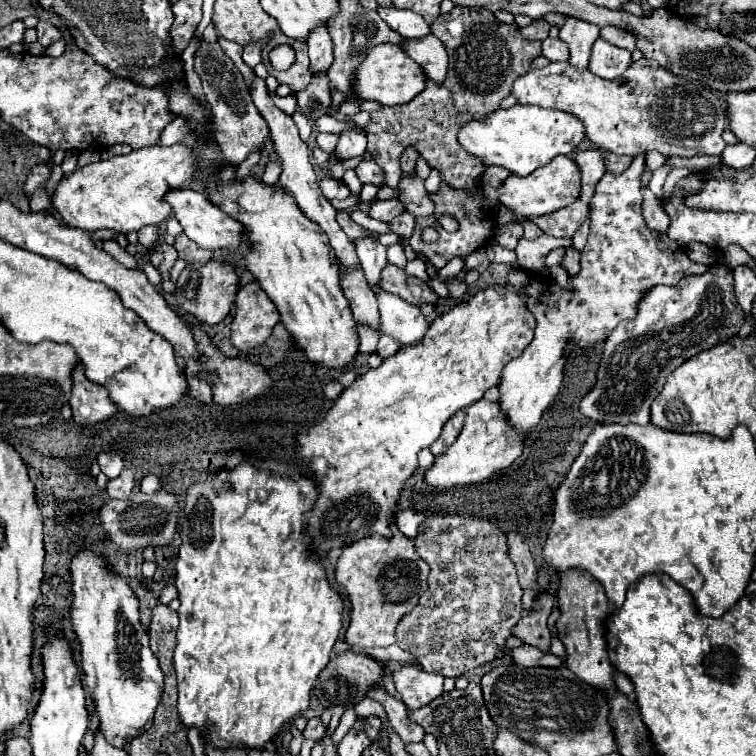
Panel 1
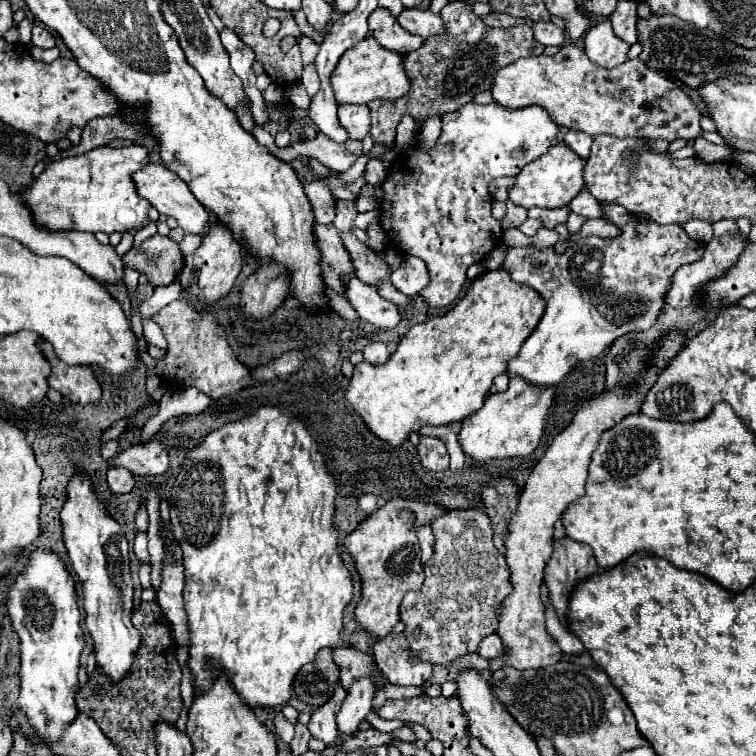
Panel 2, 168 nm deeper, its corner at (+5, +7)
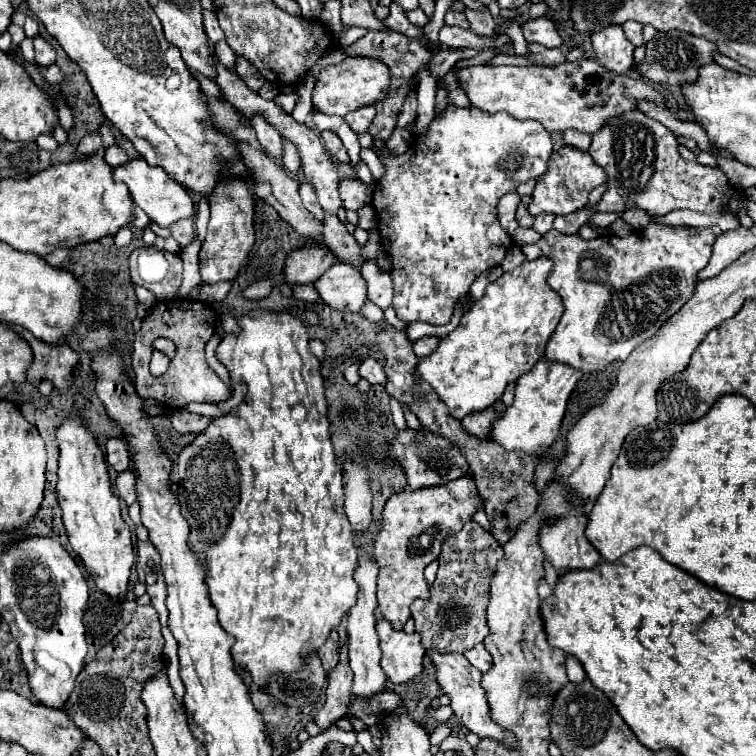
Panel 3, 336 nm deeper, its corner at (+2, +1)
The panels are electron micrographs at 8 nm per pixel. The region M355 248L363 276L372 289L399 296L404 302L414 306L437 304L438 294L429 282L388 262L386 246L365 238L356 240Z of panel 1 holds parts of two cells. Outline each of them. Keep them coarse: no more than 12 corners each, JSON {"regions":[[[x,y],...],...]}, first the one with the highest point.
{"regions":[[[356,240],[355,248],[367,283],[381,291],[381,274],[389,263],[386,246]],[[390,263],[381,291],[414,306],[436,305],[429,282]]]}

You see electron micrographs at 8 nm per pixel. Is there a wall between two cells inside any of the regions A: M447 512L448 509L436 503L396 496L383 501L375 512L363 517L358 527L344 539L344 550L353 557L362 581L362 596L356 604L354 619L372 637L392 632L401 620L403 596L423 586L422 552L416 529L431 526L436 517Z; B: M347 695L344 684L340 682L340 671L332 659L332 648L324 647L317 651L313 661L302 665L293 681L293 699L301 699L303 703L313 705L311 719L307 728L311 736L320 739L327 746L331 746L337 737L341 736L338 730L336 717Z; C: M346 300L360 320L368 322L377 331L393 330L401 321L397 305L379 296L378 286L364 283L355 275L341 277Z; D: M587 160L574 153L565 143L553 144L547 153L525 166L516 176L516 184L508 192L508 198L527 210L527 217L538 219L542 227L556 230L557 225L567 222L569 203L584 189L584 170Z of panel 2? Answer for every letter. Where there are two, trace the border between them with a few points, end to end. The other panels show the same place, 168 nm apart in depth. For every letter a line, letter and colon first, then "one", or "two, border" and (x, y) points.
A: one
B: two, border (339, 682), (335, 685), (326, 701), (313, 709)
C: one
D: two, border (567, 206), (532, 206), (527, 210)

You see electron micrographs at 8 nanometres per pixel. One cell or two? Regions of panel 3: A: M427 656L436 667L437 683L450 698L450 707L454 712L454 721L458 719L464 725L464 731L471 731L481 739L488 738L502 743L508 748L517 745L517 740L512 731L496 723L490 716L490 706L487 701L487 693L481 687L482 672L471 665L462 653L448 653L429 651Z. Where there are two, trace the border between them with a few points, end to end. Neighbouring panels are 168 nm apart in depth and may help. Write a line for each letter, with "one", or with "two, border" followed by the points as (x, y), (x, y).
A: one

